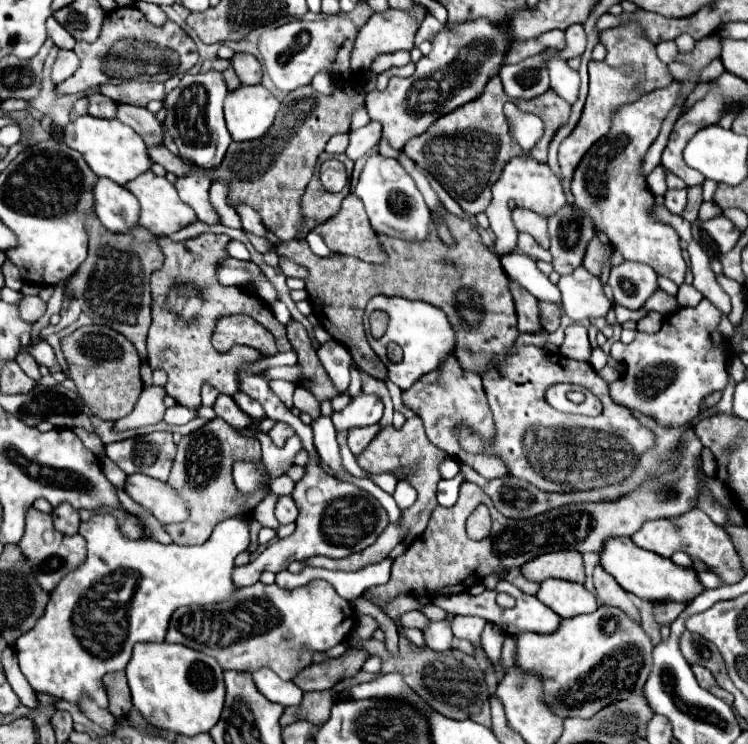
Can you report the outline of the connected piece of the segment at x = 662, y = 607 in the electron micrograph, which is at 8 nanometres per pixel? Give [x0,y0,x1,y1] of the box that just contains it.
[654,603,688,623]

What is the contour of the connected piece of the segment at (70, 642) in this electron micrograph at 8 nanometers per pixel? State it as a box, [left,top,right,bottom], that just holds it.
[14,513,248,707]

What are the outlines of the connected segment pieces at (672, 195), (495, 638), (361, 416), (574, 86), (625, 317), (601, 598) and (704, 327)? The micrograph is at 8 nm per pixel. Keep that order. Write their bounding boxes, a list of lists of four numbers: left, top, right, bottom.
[[664,189,686,215],[480,623,504,665],[332,393,384,431],[548,57,580,105],[614,304,650,324],[594,565,640,623],[610,299,728,427]]

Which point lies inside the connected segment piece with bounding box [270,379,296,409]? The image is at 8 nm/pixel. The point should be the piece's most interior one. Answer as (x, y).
(284, 389)

